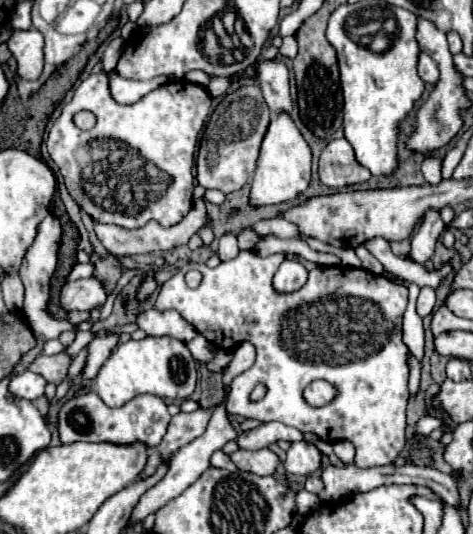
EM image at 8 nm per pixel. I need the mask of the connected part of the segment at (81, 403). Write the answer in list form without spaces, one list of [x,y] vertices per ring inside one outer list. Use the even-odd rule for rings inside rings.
[[[94,391],[72,397],[62,403],[58,411],[58,433],[64,445],[76,441],[92,441],[92,443],[114,443],[114,445],[130,445],[134,441],[154,447],[162,441],[166,433],[171,415],[166,409],[166,403],[154,395],[142,395],[134,401],[128,401],[122,407],[108,407]]]

